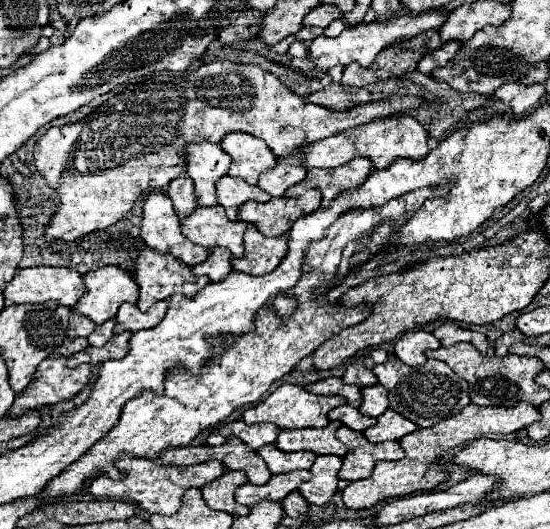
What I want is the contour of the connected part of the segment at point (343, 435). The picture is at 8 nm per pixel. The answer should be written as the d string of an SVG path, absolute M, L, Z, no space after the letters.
M341 426L337 430L337 438L347 446L347 454L343 458L343 466L339 470L339 478L347 482L355 482L361 478L369 478L373 472L373 466L381 460L401 460L403 448L399 442L381 442L371 444L365 440L361 432L353 432L347 426Z

